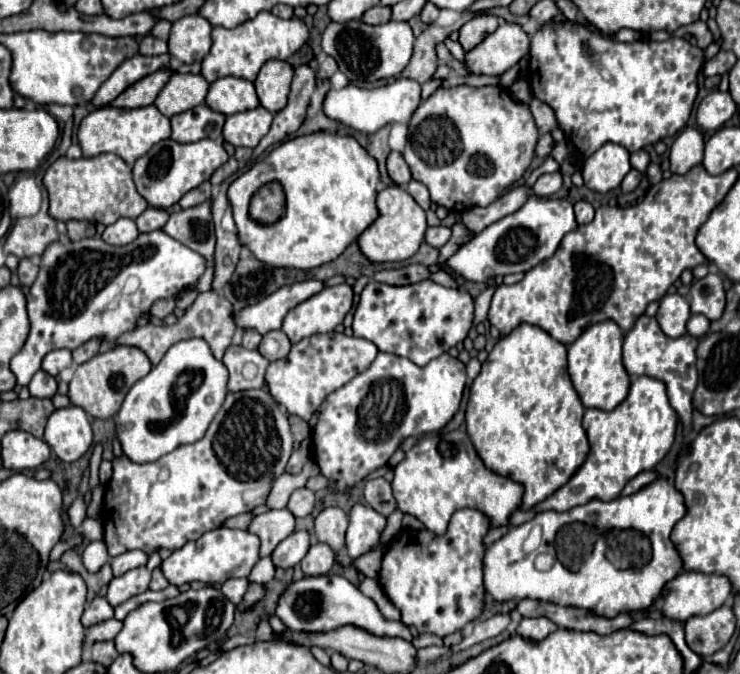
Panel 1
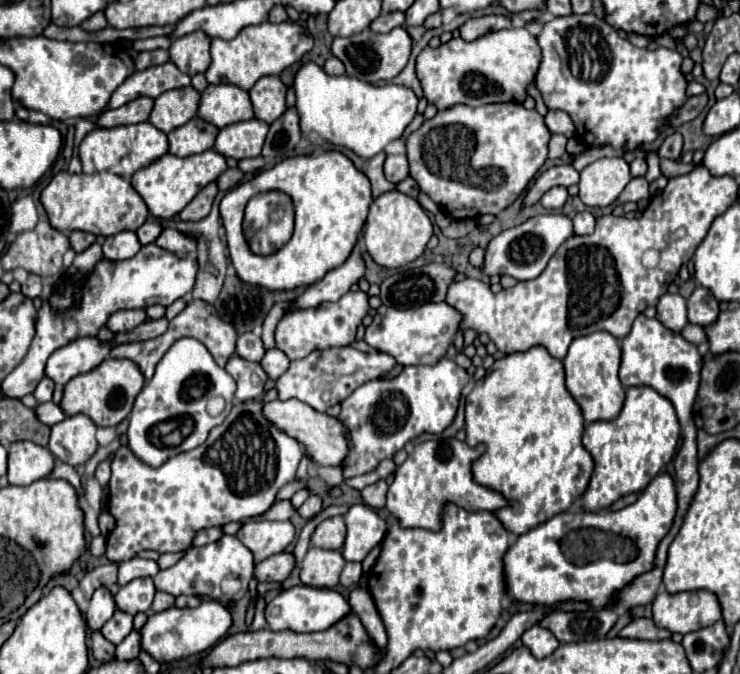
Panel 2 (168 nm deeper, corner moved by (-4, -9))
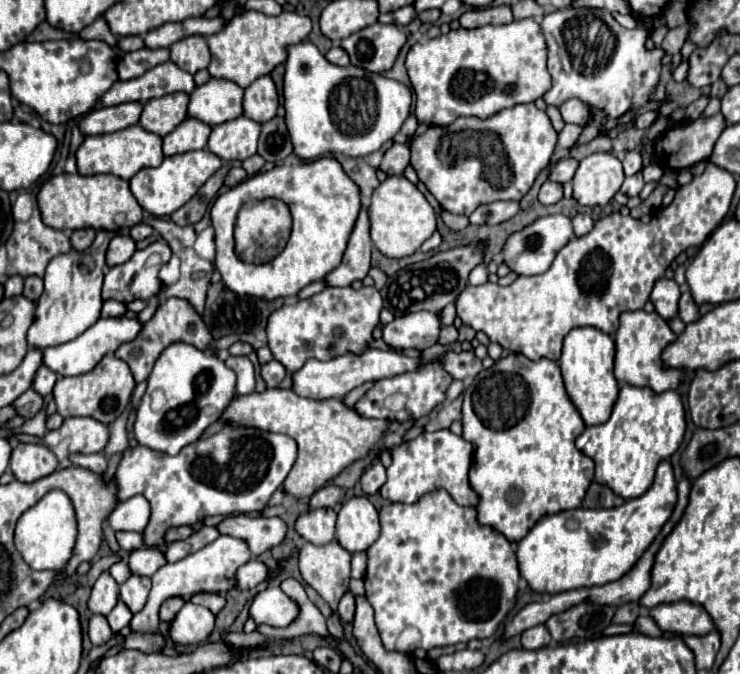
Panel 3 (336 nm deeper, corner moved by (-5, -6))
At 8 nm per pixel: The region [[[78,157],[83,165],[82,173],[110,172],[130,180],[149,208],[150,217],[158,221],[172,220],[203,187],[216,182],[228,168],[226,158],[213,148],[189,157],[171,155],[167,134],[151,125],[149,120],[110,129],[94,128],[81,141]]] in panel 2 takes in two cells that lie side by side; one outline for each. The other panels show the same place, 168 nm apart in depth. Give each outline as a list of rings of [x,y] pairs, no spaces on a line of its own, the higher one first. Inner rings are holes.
[[[148,121],[131,125],[120,125],[110,129],[94,128],[79,145],[79,154],[82,173],[110,172],[130,180],[130,177],[143,167],[149,166],[155,160],[169,152],[167,134],[159,131]]]
[[[213,148],[189,157],[176,157],[167,152],[149,166],[138,169],[130,177],[130,182],[149,208],[151,218],[158,221],[172,220],[172,217],[181,212],[203,187],[216,182],[228,168],[225,160],[226,158]]]

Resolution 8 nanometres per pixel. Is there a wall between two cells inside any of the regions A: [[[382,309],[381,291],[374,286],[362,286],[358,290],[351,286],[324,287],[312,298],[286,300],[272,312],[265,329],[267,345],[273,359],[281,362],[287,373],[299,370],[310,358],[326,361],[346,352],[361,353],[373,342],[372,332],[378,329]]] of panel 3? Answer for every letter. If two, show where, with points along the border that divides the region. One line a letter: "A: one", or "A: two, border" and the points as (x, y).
A: one

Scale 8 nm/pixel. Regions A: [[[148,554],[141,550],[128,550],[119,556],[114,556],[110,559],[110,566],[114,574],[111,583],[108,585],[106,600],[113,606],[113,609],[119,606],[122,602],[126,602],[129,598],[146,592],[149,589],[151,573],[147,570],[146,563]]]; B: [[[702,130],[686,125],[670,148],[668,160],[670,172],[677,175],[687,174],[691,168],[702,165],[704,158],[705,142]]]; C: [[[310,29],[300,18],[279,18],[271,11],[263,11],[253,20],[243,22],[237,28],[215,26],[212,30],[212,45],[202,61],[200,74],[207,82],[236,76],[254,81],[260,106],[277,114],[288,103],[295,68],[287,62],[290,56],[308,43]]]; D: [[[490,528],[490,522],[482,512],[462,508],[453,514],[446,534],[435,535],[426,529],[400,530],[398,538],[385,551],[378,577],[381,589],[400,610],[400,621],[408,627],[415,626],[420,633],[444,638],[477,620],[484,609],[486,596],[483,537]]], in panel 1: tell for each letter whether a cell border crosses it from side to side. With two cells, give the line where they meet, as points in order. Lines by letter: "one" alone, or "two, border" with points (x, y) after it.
A: two, border (145, 566), (138, 565), (114, 577)
B: one
C: two, border (286, 61), (276, 58), (269, 59), (259, 69), (256, 78), (253, 80)
D: one

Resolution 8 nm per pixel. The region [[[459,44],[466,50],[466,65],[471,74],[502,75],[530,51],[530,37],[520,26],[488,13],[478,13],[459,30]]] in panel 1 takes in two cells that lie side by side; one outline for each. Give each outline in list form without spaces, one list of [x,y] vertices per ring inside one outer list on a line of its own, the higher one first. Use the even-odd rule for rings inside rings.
[[[478,13],[459,30],[459,44],[466,52],[479,46],[489,34],[493,34],[500,25],[501,18],[488,13]]]
[[[501,20],[493,34],[479,46],[466,52],[466,65],[471,74],[502,75],[530,51],[530,37],[520,26]]]

